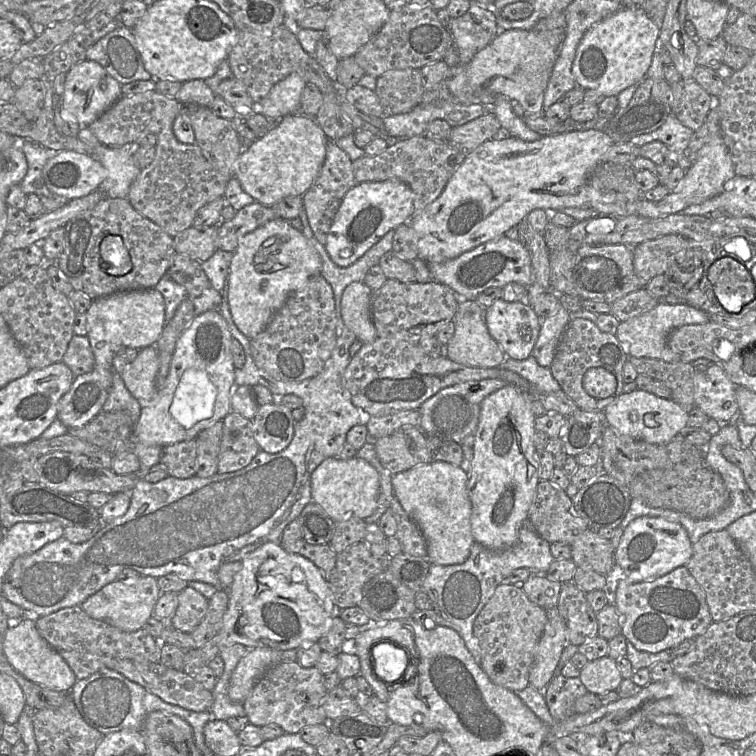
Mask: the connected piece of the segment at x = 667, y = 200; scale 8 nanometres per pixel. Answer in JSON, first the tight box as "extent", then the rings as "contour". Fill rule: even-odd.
{"extent":[637,133,735,218],"contour":[[[719,133],[702,147],[696,160],[686,170],[683,179],[676,188],[660,201],[640,200],[637,215],[645,218],[660,218],[681,213],[690,205],[701,204],[722,193],[724,184],[735,175],[731,153],[723,141],[722,134]]]}

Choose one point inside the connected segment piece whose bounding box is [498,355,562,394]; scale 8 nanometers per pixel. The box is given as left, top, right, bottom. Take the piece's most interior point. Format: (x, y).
(540, 378)

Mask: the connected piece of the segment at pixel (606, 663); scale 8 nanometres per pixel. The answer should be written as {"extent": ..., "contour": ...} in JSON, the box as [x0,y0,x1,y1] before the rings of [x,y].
{"extent":[580,656,623,695],"contour":[[[605,656],[589,661],[581,669],[580,680],[588,692],[602,695],[610,691],[617,691],[623,681],[623,677],[616,660],[610,656]]]}

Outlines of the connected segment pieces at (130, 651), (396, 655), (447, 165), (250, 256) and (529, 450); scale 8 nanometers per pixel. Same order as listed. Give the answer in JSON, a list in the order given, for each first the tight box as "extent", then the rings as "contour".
[{"extent":[35,606,161,680],"contour":[[[80,606],[67,607],[40,616],[35,625],[41,637],[67,662],[77,680],[106,668],[107,662],[112,658],[159,663],[161,644],[146,630],[141,628],[134,632],[122,631],[106,621],[91,618]]]},{"extent":[373,643,408,683],"contour":[[[388,643],[375,647],[373,657],[375,659],[375,676],[387,683],[401,677],[406,667],[406,660],[408,665],[408,656],[404,650]]]},{"extent":[352,135,465,220],"contour":[[[421,135],[401,138],[379,155],[364,155],[352,162],[352,168],[357,183],[399,180],[407,184],[414,196],[411,220],[440,196],[465,157],[448,142],[436,142]]]},{"extent":[227,218,321,338],"contour":[[[276,218],[246,234],[233,254],[228,273],[227,301],[235,325],[247,338],[256,337],[287,299],[310,278],[321,275],[321,270],[319,254],[289,221]]]},{"extent":[467,385,540,550],"contour":[[[506,385],[488,395],[480,404],[478,425],[474,433],[471,472],[468,475],[467,491],[471,503],[471,532],[476,543],[491,550],[504,550],[518,540],[519,530],[526,520],[540,482],[537,454],[534,446],[536,415],[532,399],[513,385]]]}]

